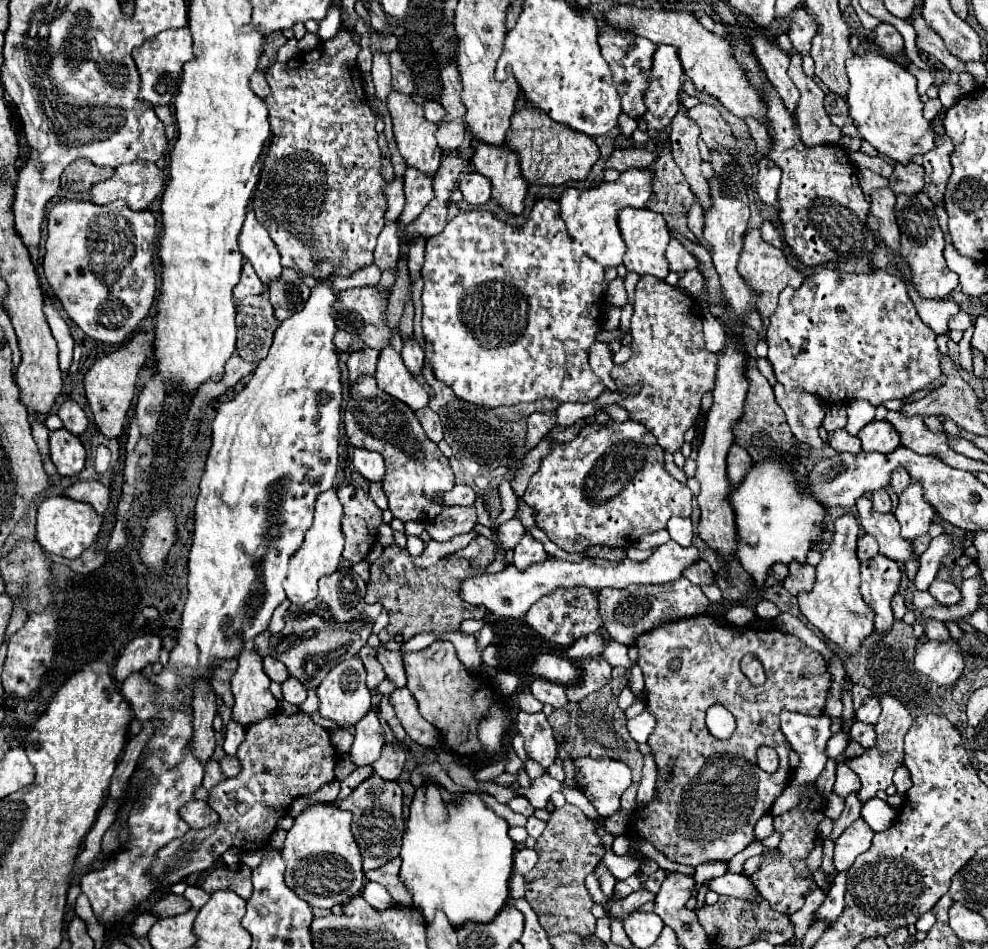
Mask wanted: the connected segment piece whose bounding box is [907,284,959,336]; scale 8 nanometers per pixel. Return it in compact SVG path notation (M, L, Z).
M907 284L907 290L909 290L909 296L913 298L913 304L919 312L919 318L929 328L933 328L937 336L945 334L949 330L947 328L949 318L959 312L959 304L953 300L925 300L915 292L915 288L911 284Z

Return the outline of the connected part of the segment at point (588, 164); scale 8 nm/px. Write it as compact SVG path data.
M529 104L511 116L505 144L519 156L521 176L525 182L535 186L559 186L571 180L585 180L593 164L599 160L599 148L593 138L577 134L575 130L565 130L565 126L557 126L557 122L549 122L549 118L537 114Z

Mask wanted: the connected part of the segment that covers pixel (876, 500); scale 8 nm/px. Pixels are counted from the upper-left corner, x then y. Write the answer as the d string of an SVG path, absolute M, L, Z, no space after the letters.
M875 490L873 496L871 496L871 502L873 502L873 508L877 512L889 512L891 510L891 498L887 494L887 490Z

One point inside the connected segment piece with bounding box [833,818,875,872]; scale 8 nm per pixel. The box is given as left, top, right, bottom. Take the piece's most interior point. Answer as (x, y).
(856, 839)

